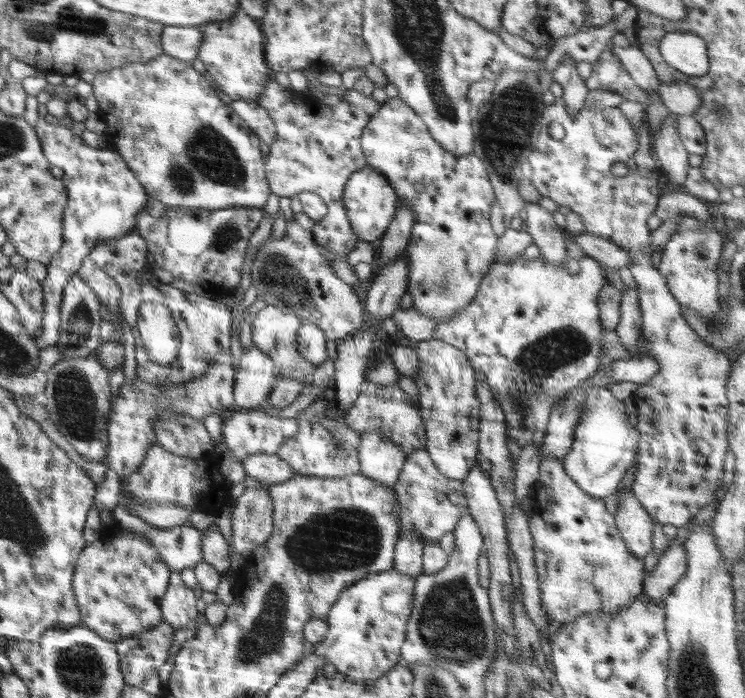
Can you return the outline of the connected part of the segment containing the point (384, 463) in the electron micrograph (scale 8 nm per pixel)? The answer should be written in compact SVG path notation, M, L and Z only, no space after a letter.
M365 433L357 448L359 472L378 485L393 488L402 470L406 454L382 433Z

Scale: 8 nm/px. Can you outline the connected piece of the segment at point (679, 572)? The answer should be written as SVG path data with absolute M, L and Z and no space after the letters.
M684 544L670 545L660 555L656 566L643 578L643 592L656 604L665 599L672 587L684 576L687 552Z

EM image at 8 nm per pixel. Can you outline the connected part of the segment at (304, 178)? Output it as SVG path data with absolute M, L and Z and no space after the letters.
M269 76L267 82L265 82L263 93L256 102L268 111L274 121L277 134L277 139L272 144L268 144L269 154L263 160L265 178L268 181L271 193L276 194L279 198L292 198L303 191L318 194L318 197L326 204L327 214L322 220L316 221L311 229L313 240L322 248L333 252L333 254L347 256L351 250L356 248L360 239L354 235L352 225L348 221L348 213L346 213L343 202L343 192L350 176L367 166L364 153L362 153L360 137L371 116L364 109L356 107L356 105L345 100L336 105L328 106L317 102L312 96L302 98L300 95L296 95L297 93L298 91L283 88L273 77Z

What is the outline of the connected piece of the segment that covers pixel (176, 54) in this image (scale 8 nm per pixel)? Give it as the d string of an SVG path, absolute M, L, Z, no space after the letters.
M165 25L161 36L163 53L182 62L190 62L197 57L203 34L197 26Z

